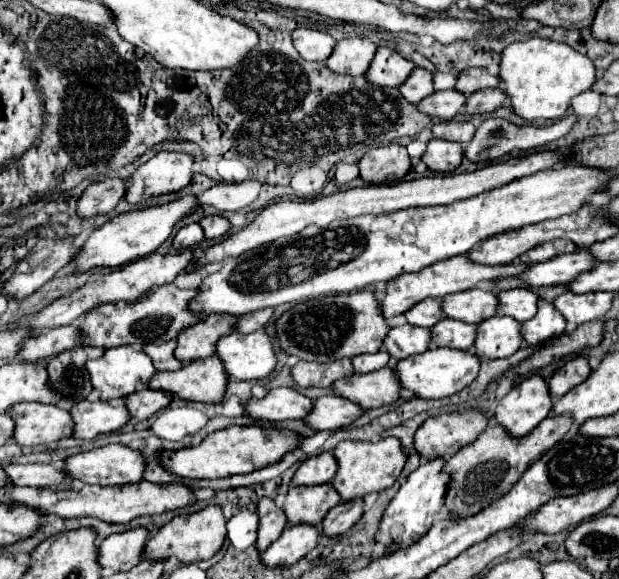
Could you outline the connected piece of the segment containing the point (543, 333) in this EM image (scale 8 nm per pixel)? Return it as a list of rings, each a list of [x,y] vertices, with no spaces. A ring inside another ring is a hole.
[[[540,300],[538,314],[522,324],[522,336],[532,346],[542,346],[544,342],[558,338],[566,330],[566,320],[554,310],[554,304]]]

